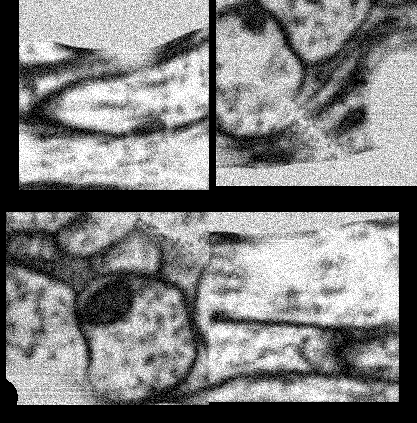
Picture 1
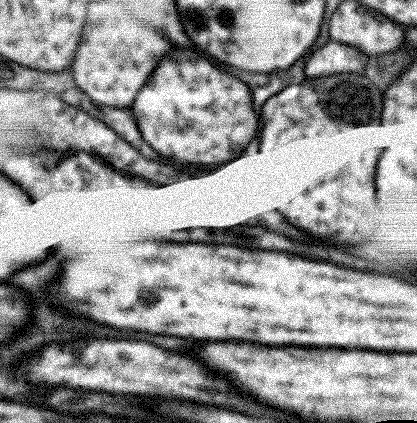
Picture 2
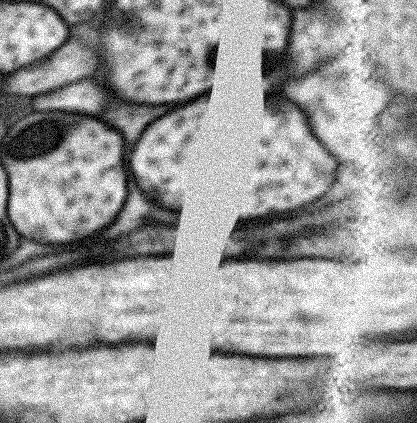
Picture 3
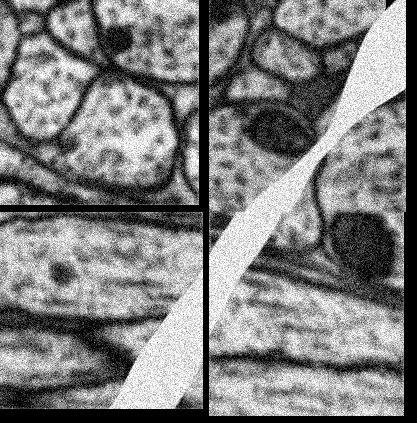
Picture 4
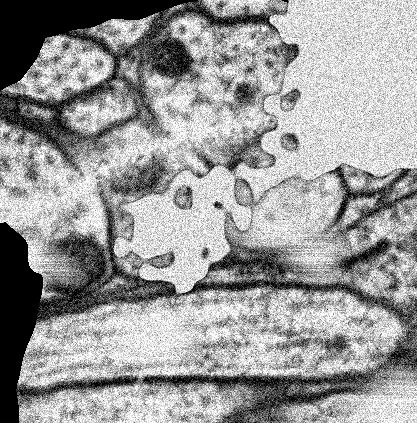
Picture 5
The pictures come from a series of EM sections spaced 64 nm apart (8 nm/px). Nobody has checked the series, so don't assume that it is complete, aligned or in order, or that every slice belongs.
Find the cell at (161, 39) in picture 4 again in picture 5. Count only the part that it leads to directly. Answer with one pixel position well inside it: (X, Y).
(207, 84)

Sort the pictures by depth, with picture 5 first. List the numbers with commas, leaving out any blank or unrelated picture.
5, 2, 4, 3, 1

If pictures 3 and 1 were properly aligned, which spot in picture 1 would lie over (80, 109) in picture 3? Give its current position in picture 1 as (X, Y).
(136, 270)

